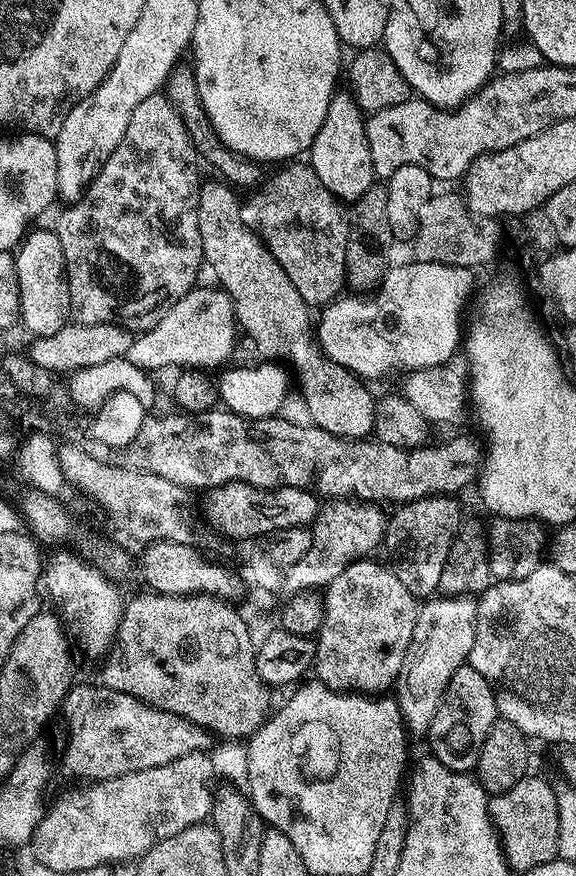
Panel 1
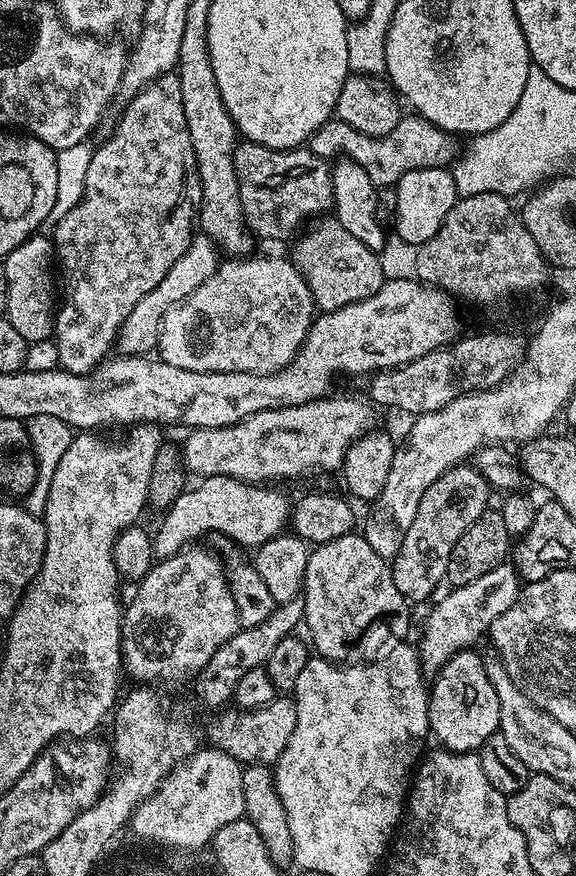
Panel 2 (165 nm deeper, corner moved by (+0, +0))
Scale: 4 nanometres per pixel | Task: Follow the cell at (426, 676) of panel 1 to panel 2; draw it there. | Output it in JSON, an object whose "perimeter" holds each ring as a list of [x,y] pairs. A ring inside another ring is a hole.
{"perimeter":[[[505,562],[489,573],[482,574],[482,578],[474,578],[474,582],[461,588],[452,588],[444,597],[441,595],[435,601],[437,604],[424,624],[424,633],[418,643],[421,672],[435,674],[442,666],[446,666],[446,662],[450,662],[450,658],[454,658],[454,654],[471,649],[475,645],[472,643],[491,629],[494,618],[498,614],[506,614],[506,610],[514,606],[521,587],[522,577],[515,565]]]}

